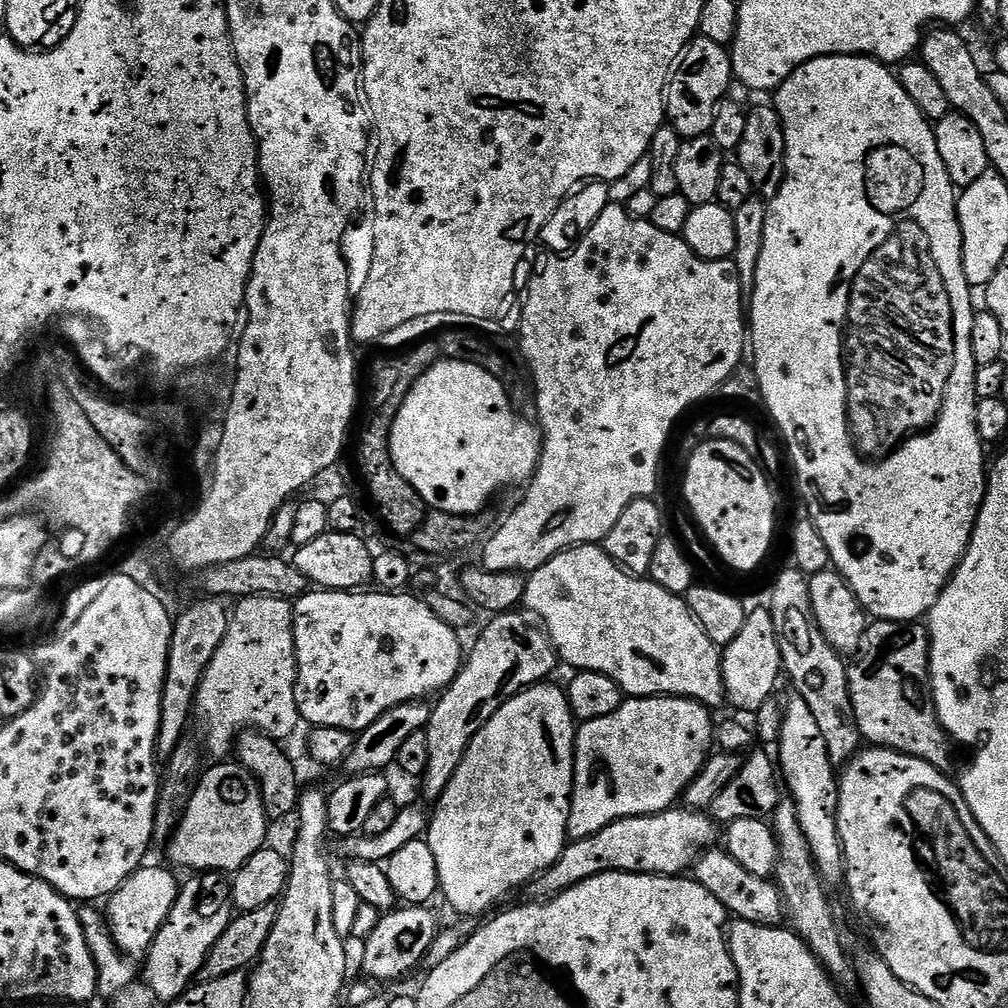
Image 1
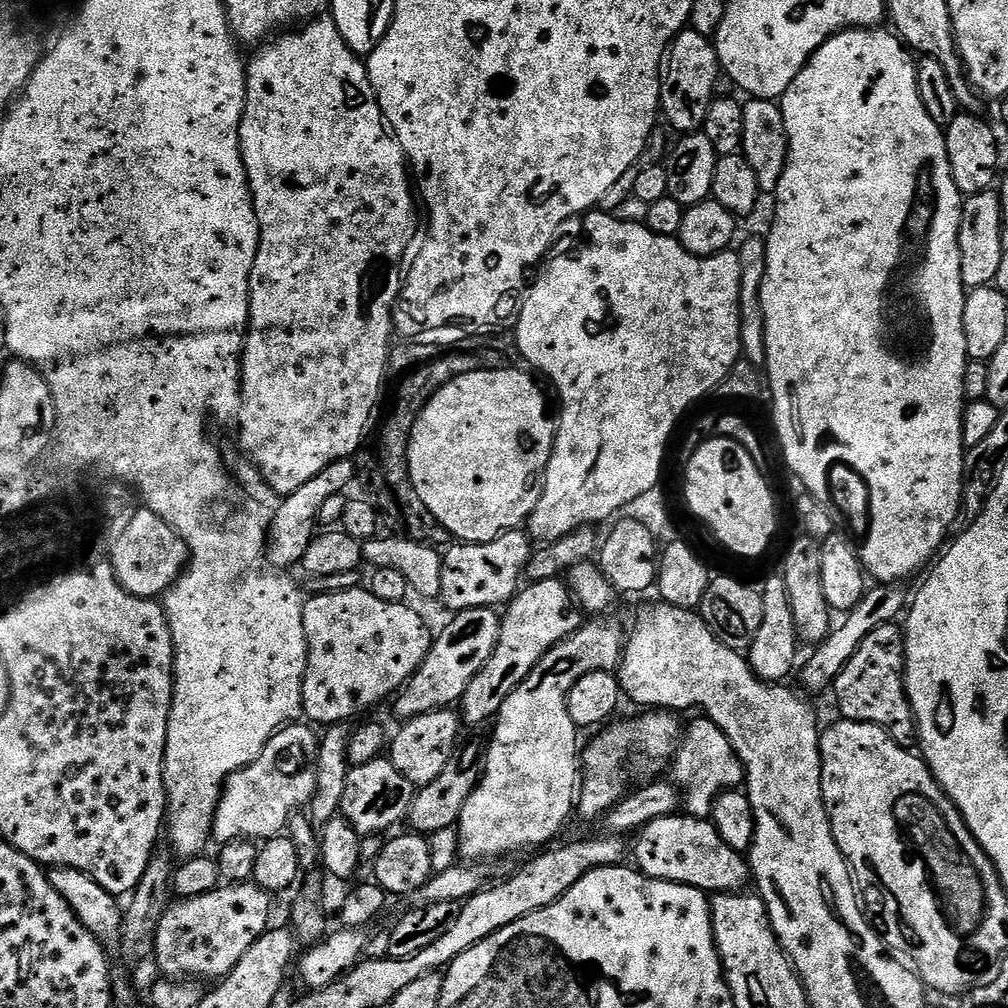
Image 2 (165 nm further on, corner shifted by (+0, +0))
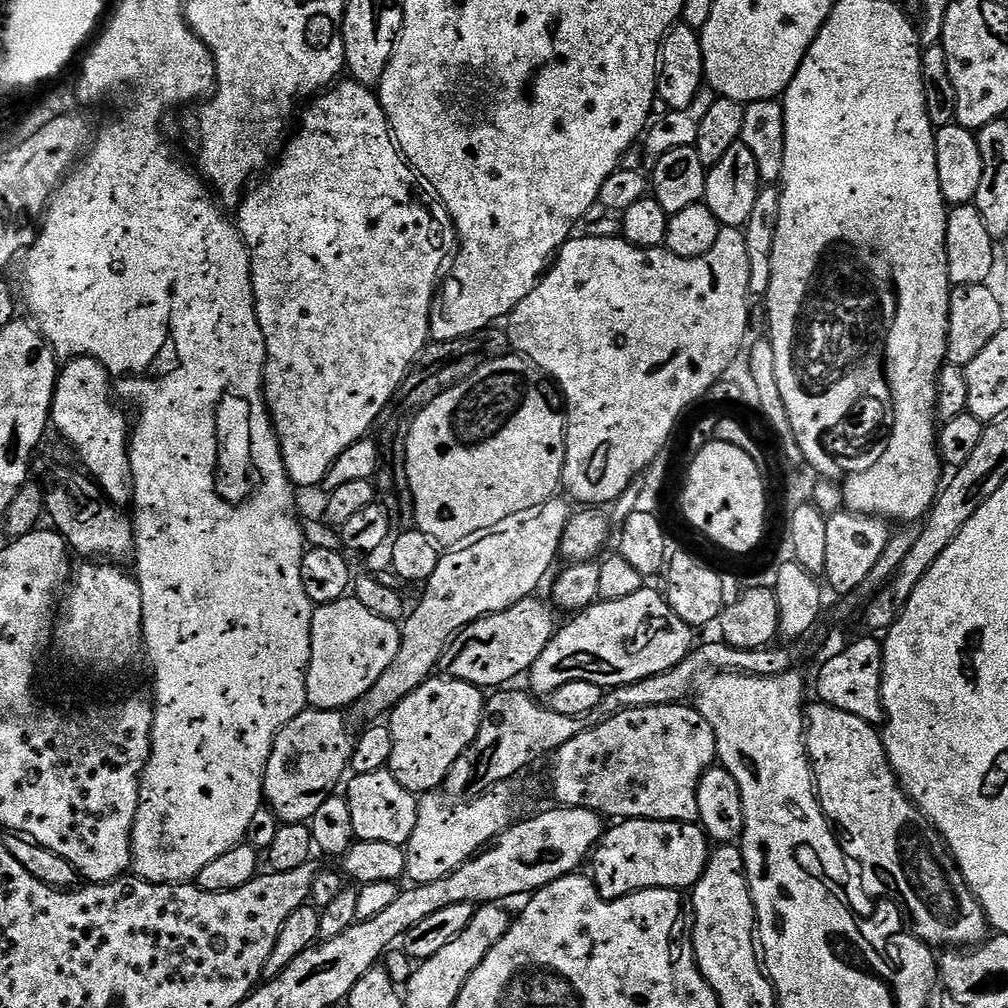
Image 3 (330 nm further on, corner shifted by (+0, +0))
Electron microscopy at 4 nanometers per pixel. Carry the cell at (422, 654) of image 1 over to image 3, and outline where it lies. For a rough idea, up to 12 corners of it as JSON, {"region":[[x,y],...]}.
{"region":[[354,598],[312,614],[308,704],[347,709],[400,649]]}

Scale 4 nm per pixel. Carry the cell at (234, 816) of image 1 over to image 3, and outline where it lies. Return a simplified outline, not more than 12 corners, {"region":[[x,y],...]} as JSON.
{"region":[[309,707],[276,736],[264,786],[289,824],[345,779],[354,736]]}

